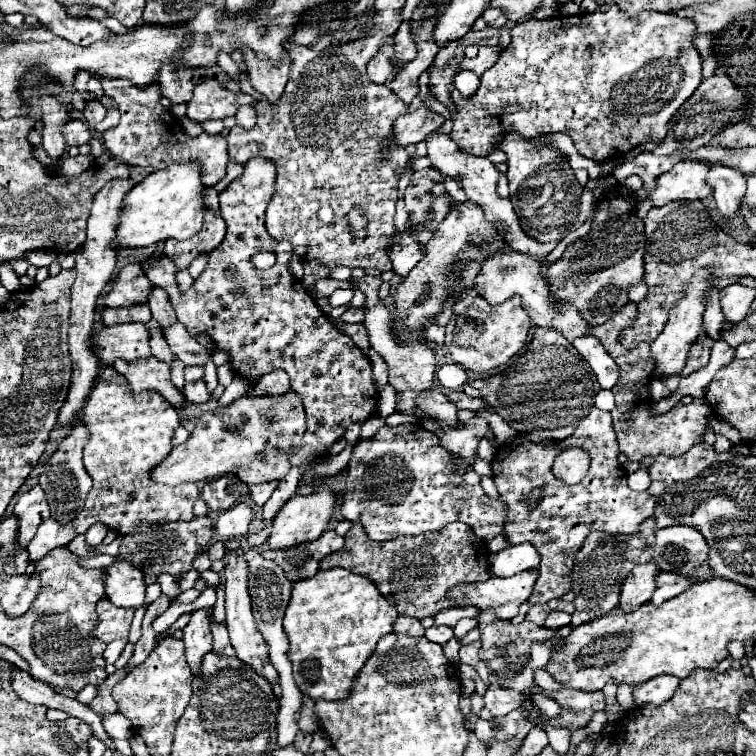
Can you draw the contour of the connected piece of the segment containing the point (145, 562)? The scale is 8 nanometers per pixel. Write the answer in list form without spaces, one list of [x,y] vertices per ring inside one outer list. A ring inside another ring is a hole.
[[[195,516],[191,522],[157,522],[157,526],[141,526],[141,522],[137,522],[137,530],[121,538],[121,556],[145,574],[145,584],[155,584],[159,574],[171,574],[177,580],[181,580],[185,572],[193,568],[193,560],[205,550],[211,536],[213,536],[213,520],[209,516]]]

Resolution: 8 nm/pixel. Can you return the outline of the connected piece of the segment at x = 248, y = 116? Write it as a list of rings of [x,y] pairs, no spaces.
[[[241,106],[237,110],[237,124],[245,130],[251,130],[255,126],[255,108],[253,106]]]

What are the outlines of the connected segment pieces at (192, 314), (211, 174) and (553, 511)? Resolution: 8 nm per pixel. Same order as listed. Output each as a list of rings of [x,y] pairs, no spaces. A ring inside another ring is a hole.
[[[253,158],[247,162],[245,172],[241,178],[229,184],[225,192],[219,194],[221,202],[229,202],[221,206],[221,216],[227,222],[227,234],[221,246],[209,254],[209,262],[199,278],[195,278],[193,286],[187,292],[178,290],[176,284],[176,266],[172,260],[163,256],[157,260],[150,258],[142,263],[143,272],[150,282],[169,292],[171,304],[177,312],[177,320],[185,324],[191,336],[207,334],[219,350],[229,354],[229,364],[235,370],[235,376],[241,374],[247,380],[259,380],[263,374],[271,370],[285,370],[291,378],[291,390],[301,398],[305,414],[307,414],[307,430],[301,440],[301,450],[293,454],[291,464],[299,466],[301,478],[305,478],[315,464],[319,464],[327,454],[329,448],[343,438],[349,424],[363,424],[371,418],[377,410],[377,390],[373,380],[373,366],[371,360],[355,346],[355,342],[341,334],[337,326],[323,314],[323,310],[315,304],[311,294],[301,286],[289,272],[289,260],[293,254],[290,242],[278,242],[271,238],[265,230],[265,208],[273,196],[275,186],[275,164],[265,158]],[[257,252],[273,252],[277,254],[277,262],[269,270],[259,270],[253,266],[251,258]]]
[[[99,78],[99,82],[103,84],[105,94],[119,104],[119,112],[121,112],[119,126],[103,132],[105,148],[113,158],[117,158],[129,166],[143,166],[143,168],[151,168],[151,170],[165,168],[175,162],[197,160],[201,166],[203,186],[211,188],[219,180],[223,180],[223,176],[227,174],[227,164],[229,164],[227,140],[221,134],[211,136],[211,138],[205,138],[205,134],[201,134],[197,138],[183,134],[181,122],[159,104],[159,96],[161,96],[159,84],[151,84],[147,88],[137,90],[137,86],[133,86],[127,80]]]
[[[593,406],[569,438],[553,446],[517,440],[511,444],[503,444],[493,456],[493,482],[507,506],[505,538],[509,544],[531,542],[541,554],[541,564],[537,568],[539,580],[535,584],[533,596],[529,598],[529,604],[543,604],[571,592],[571,572],[575,566],[575,556],[589,532],[601,530],[609,532],[611,536],[637,534],[641,522],[653,516],[655,500],[651,498],[651,494],[635,492],[627,486],[627,474],[617,462],[617,454],[619,446],[611,424],[611,414]],[[573,446],[585,448],[589,452],[591,468],[579,484],[567,486],[563,480],[553,476],[551,466],[561,451]],[[537,486],[545,488],[545,498],[535,510],[529,510],[527,496]]]

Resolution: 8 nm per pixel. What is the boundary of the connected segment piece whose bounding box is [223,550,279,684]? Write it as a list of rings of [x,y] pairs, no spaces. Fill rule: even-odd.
[[[227,550],[227,556],[225,556],[223,582],[225,582],[225,590],[227,590],[227,596],[225,596],[227,628],[229,628],[231,644],[237,652],[237,658],[241,662],[249,664],[253,670],[257,670],[257,674],[261,674],[265,680],[275,684],[279,680],[279,674],[267,658],[267,644],[265,644],[261,632],[255,628],[255,620],[253,620],[253,614],[251,614],[251,600],[249,600],[249,592],[247,592],[247,562],[245,562],[243,556],[233,554],[233,550]]]

